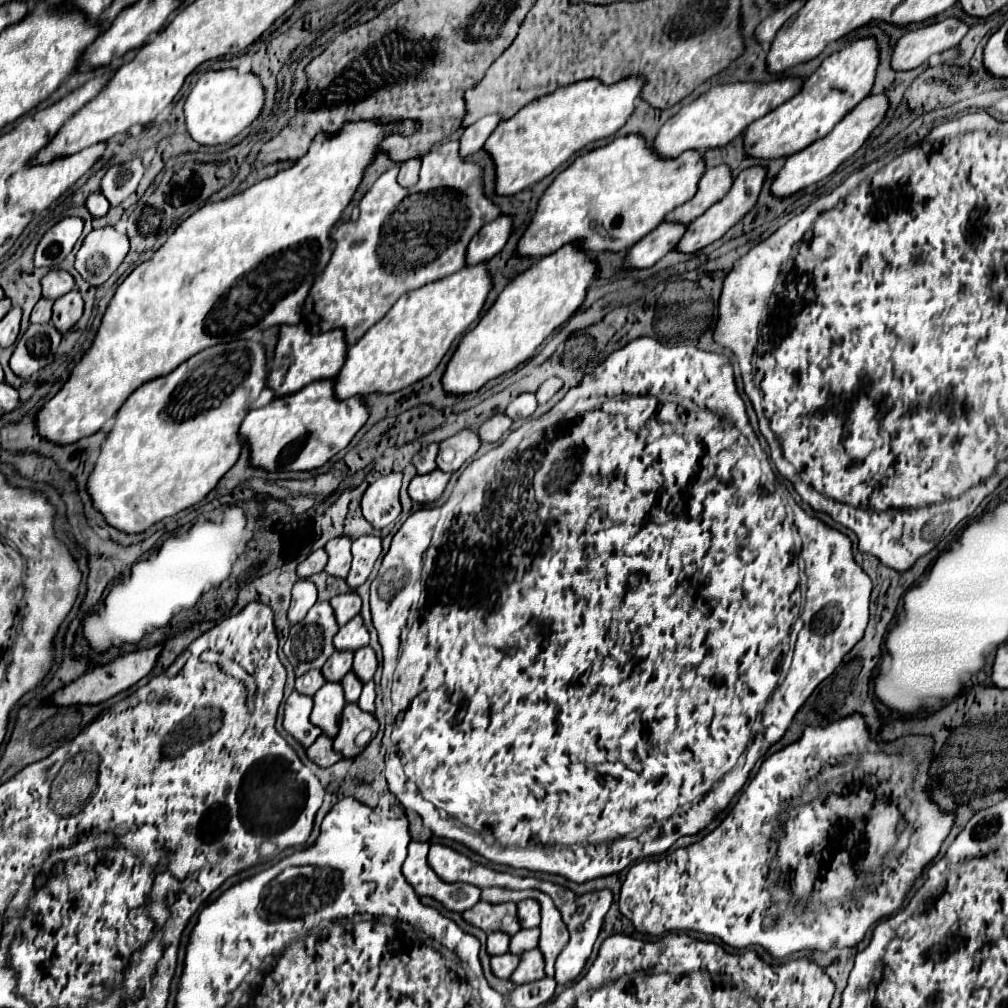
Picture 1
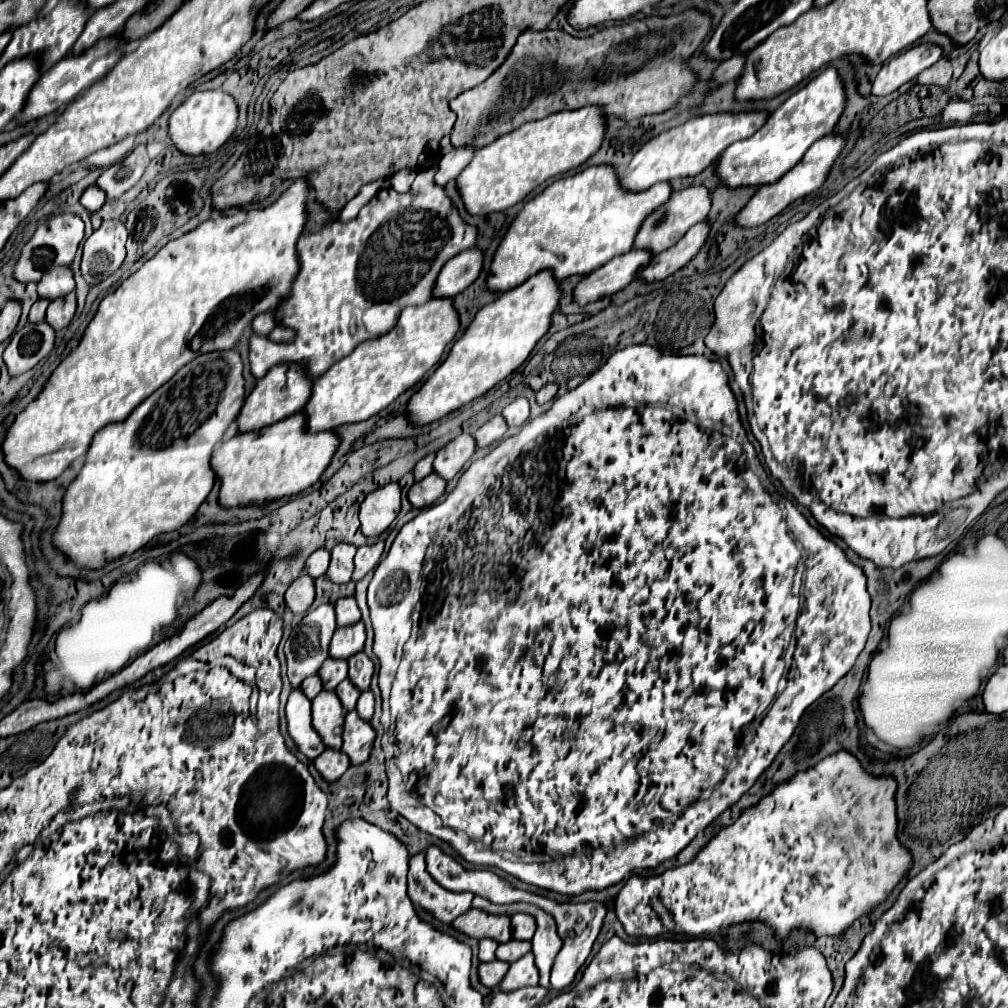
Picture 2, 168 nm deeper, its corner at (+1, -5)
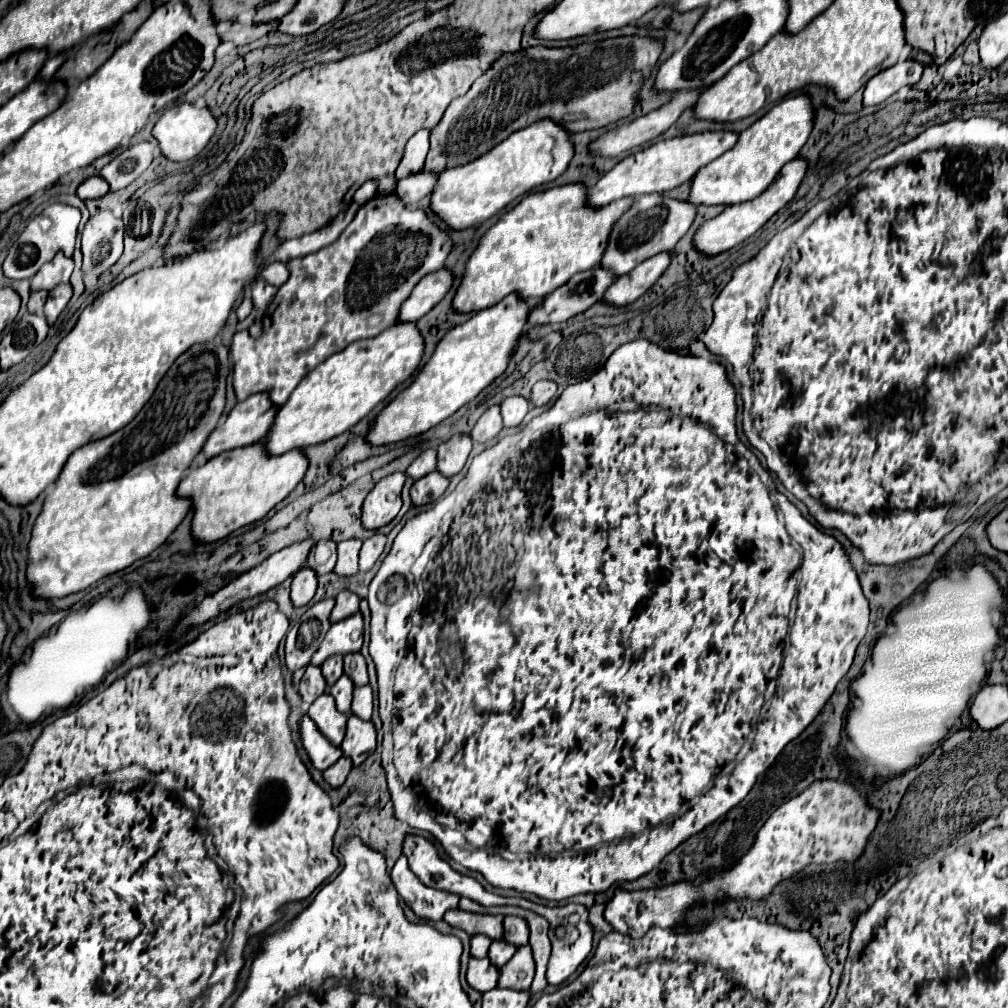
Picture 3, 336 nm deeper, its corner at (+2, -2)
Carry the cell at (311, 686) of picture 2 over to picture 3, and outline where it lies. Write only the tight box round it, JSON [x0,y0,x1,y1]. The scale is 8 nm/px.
[299,666,327,712]

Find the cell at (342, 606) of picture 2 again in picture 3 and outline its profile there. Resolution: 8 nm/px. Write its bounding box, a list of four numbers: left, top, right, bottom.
[331,592,359,622]

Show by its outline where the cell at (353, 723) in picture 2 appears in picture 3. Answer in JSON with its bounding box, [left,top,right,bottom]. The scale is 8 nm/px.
[341,714,375,766]

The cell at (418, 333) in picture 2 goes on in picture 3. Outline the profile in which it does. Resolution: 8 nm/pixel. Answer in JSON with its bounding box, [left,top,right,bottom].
[267,322,425,454]

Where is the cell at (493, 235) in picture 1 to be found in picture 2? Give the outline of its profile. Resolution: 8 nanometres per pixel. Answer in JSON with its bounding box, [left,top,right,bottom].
[434,247,482,297]

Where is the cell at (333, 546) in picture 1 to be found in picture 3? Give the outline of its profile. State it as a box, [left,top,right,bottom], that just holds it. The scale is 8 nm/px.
[335,540,361,576]

